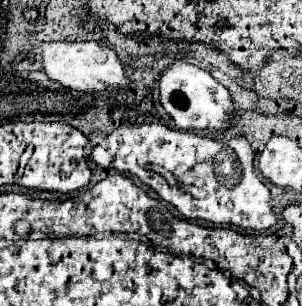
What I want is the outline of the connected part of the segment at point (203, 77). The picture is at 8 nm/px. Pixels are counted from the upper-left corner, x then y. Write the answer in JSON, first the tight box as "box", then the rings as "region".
{"box":[160,59,236,131],"region":[[[174,59],[170,67],[160,73],[160,101],[166,113],[176,121],[180,129],[210,129],[222,131],[228,127],[228,115],[236,115],[236,109],[230,101],[230,93],[220,85],[208,71],[190,65],[182,59]]]}

